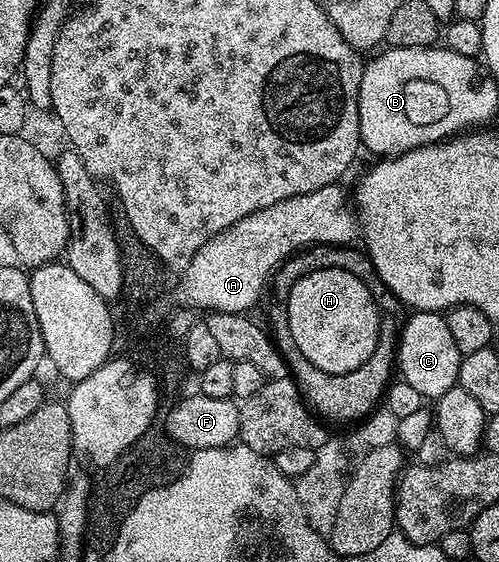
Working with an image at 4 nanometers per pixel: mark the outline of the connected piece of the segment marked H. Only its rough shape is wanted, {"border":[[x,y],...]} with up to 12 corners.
{"border":[[320,267],[287,292],[295,345],[327,373],[381,338],[373,294]]}

